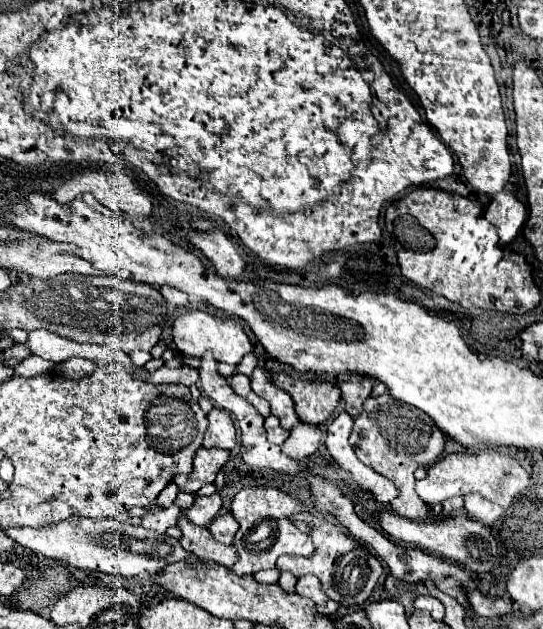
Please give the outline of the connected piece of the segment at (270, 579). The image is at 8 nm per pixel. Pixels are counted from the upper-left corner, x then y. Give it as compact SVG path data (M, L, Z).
M275 568L273 570L261 570L261 572L253 574L253 580L259 582L259 584L277 584L279 572Z

